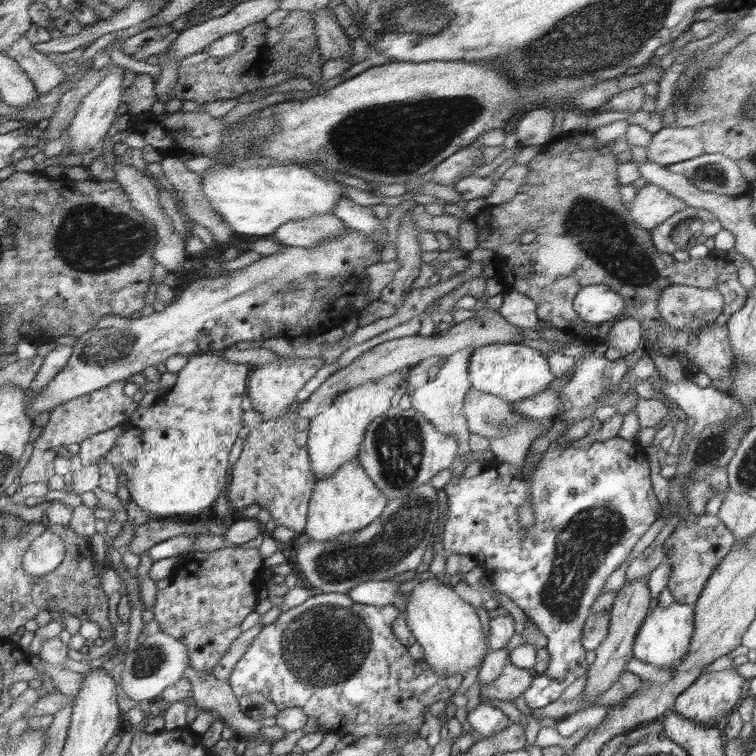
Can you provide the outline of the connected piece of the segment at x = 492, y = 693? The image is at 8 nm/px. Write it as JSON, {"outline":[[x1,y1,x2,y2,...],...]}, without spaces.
{"outline":[[508,662,502,674,481,687,479,698,493,698,513,702,515,698,522,697,534,680,534,673,520,669]]}

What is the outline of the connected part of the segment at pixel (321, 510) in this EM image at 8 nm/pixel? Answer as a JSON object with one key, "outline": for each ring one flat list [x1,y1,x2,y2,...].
{"outline":[[358,458,341,466,331,476,315,481,310,502,310,513,303,533,309,540,332,540,341,534,366,529,371,522,382,516,389,499,372,482,370,475,359,463]]}

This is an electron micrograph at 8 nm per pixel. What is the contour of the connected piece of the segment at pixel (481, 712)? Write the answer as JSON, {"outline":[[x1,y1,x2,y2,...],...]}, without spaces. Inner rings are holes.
{"outline":[[480,703,468,713,468,722,474,731,482,736,482,739,488,739,502,733,510,726,511,720,498,707]]}

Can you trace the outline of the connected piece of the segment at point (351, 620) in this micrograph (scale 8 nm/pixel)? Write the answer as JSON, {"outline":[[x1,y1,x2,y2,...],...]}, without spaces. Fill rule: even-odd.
{"outline":[[334,592,313,595,305,604,296,606,292,610,285,610,276,622,272,622,272,624,268,624,268,626,263,628,262,632,258,634,257,638,254,639,254,642,246,650,244,656,238,660,236,668,232,670,232,674,227,679,228,684,233,688,234,694,238,698,248,694,263,693,268,697,268,700,271,700,278,707,279,711,285,708,300,707,307,714,307,717,316,718,318,725,324,727,323,731,328,731,328,733,345,736,354,734,354,730,356,730,356,738,364,738,376,735,380,731,390,731,392,727,396,727,398,735,400,733,420,734,425,732,425,721,422,714,424,708,427,706,436,707,439,703,450,699,460,686,464,675,457,674,452,677,439,677,432,671,432,667,428,665,428,662,412,659,408,648,400,643,399,639,396,639,394,623,400,615,400,611,394,605,382,607,364,605,363,603,355,602,348,593]]}

